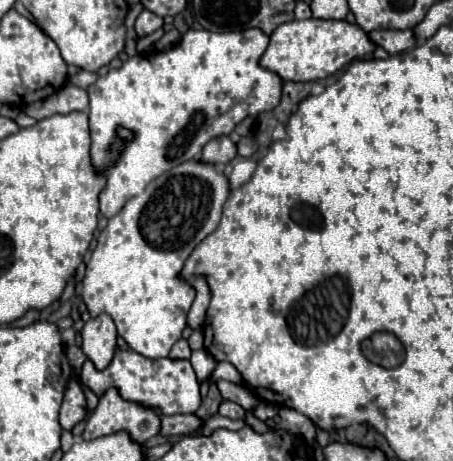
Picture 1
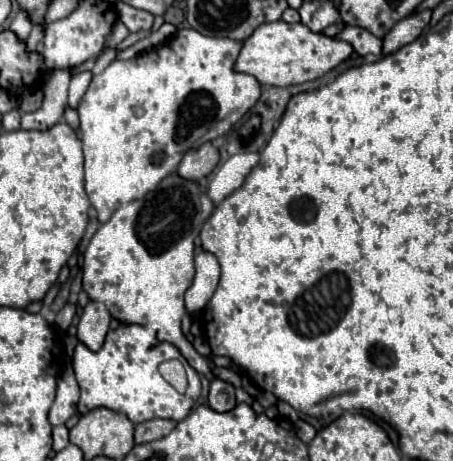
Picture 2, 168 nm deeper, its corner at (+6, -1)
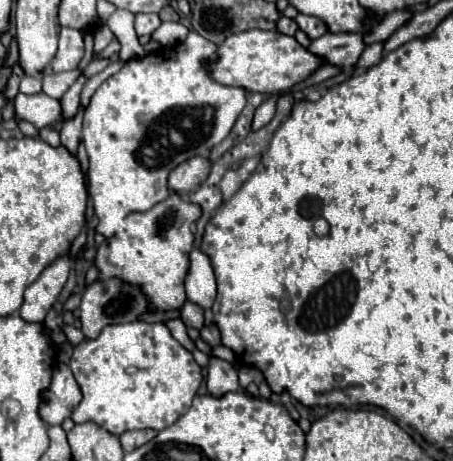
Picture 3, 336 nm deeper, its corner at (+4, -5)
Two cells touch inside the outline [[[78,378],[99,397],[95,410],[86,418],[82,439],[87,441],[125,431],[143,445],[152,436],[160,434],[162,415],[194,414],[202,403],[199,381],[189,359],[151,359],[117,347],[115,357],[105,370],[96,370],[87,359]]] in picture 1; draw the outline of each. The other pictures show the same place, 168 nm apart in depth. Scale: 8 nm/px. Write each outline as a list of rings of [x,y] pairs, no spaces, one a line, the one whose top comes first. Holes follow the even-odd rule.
[[[117,347],[115,357],[105,370],[96,370],[93,363],[87,359],[78,378],[81,379],[82,385],[93,390],[98,397],[108,388],[114,387],[125,400],[155,408],[161,415],[194,414],[202,403],[199,381],[189,359],[151,359],[133,350],[121,350]]]
[[[111,387],[99,397],[95,410],[86,418],[82,439],[89,441],[101,436],[125,431],[129,433],[129,436],[131,436],[135,442],[139,442],[143,445],[149,438],[152,438],[152,436],[160,434],[161,416],[160,412],[155,410],[155,408],[149,408],[137,402],[125,400],[125,398],[121,397],[117,388]]]

